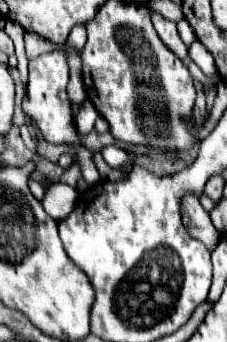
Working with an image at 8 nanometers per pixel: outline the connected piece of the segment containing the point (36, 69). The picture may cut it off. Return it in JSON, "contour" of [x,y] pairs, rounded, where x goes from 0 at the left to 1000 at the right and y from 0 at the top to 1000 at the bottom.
{"contour":[[[216,152],[216,158],[128,175],[128,228],[119,228],[119,275],[101,287],[101,327],[154,357],[189,409],[225,421],[304,421],[339,439],[339,480],[357,491],[357,509],[374,532],[410,544],[445,520],[401,468],[401,444],[366,433],[366,421],[348,415],[339,374],[330,374],[322,333],[313,333],[313,298],[295,287],[295,234],[304,234],[304,193],[295,193],[295,170],[278,152]]]}

